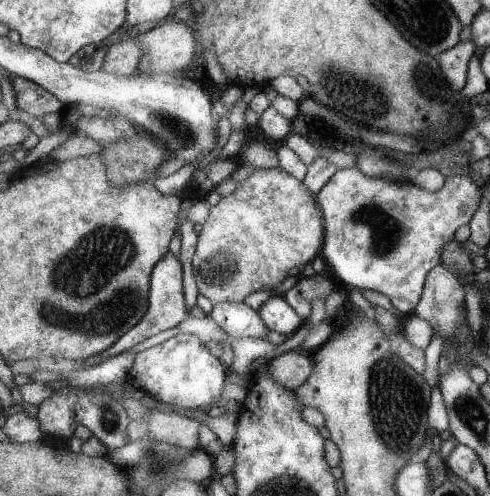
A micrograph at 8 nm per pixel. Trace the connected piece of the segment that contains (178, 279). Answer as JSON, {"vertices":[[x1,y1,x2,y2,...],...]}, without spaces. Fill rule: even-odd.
{"vertices":[[168,252,163,258,155,265,154,274,150,286,150,310,130,331,127,331,115,344,112,344,108,349,105,349,100,355,108,358,121,354,126,350,131,350,133,346,137,346,139,342,145,342,147,338,169,330,173,326,177,326,185,319,189,318,189,310,187,310,187,300,183,294,183,264,181,260]]}

